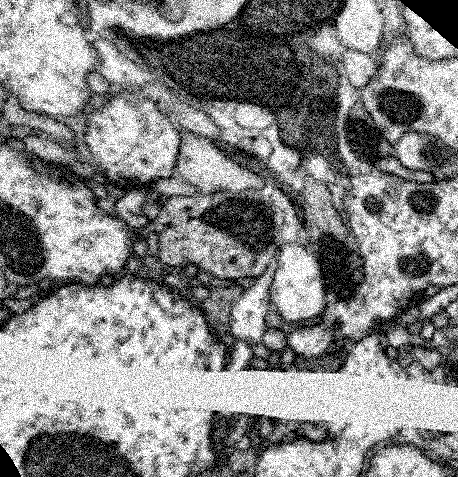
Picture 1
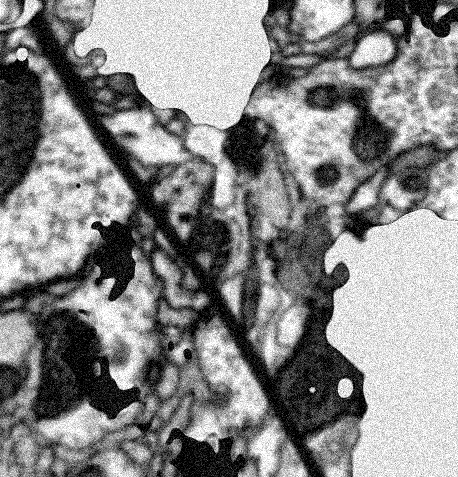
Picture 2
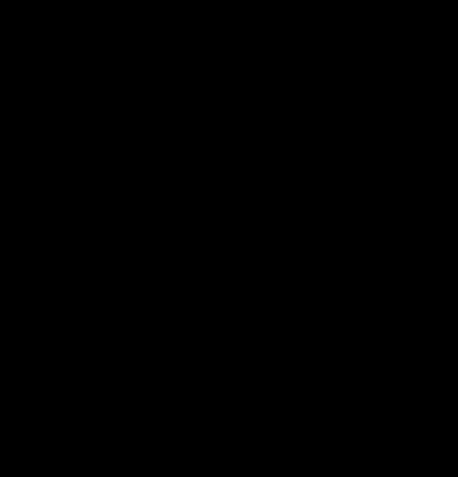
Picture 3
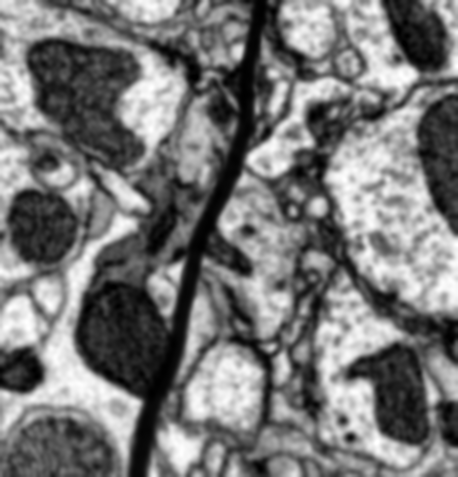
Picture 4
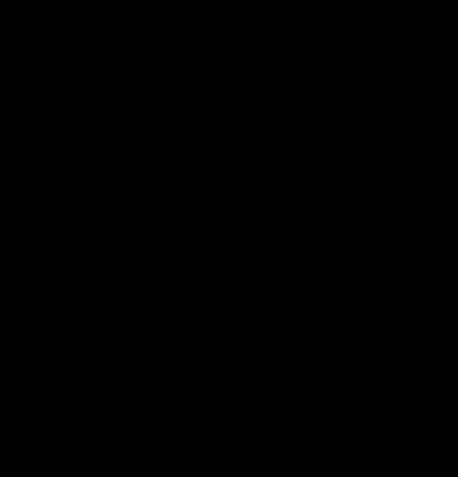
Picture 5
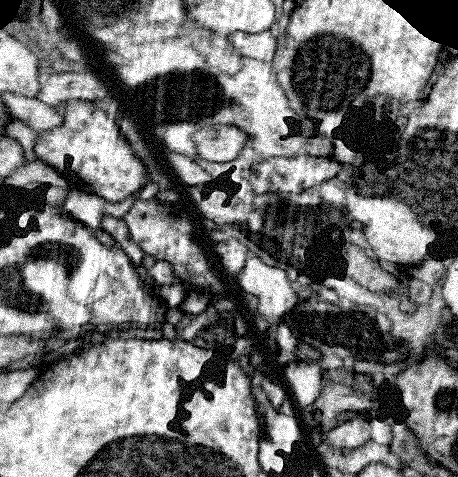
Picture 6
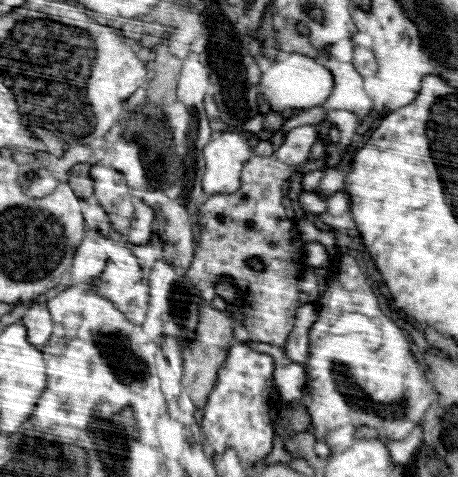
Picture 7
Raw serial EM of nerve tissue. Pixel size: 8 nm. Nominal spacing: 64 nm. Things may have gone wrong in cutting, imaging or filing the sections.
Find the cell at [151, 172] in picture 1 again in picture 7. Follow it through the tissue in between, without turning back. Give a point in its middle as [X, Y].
[241, 413]

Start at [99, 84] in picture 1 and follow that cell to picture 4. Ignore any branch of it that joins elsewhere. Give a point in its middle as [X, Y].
[216, 454]

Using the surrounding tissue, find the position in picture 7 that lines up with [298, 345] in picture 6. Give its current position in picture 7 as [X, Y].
[262, 102]

